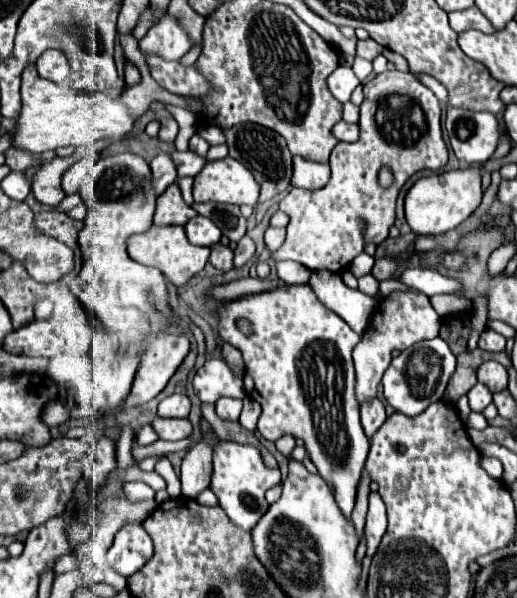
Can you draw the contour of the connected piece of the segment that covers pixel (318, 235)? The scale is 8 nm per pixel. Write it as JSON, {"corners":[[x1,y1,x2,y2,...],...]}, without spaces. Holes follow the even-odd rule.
{"corners":[[385,71,375,75,365,87,365,101,361,105,361,135,355,143,339,143,331,151,331,179,325,187,317,191,305,191,293,187,285,199,281,199,279,209,289,215,287,225,287,239,281,249,273,253,275,261,293,259,305,265,311,271,327,269,331,273,341,273,349,267,353,257,363,253,367,243,381,245,387,235,389,227,395,223,395,199,399,189,405,181,421,171,421,169,441,169,447,163,447,147,441,137,441,103,433,95,431,89,421,85,415,75,401,73,401,71],[387,167,393,173,393,183,389,187,381,187,377,183,377,173]]}

